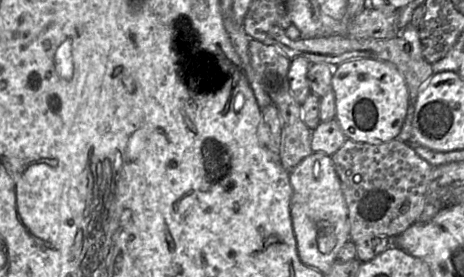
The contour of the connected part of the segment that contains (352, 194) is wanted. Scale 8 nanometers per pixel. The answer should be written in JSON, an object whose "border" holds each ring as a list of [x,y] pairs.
{"border":[[[395,138],[370,144],[347,139],[330,157],[348,208],[350,241],[376,236],[395,238],[420,222],[433,166],[416,153],[410,142]]]}

